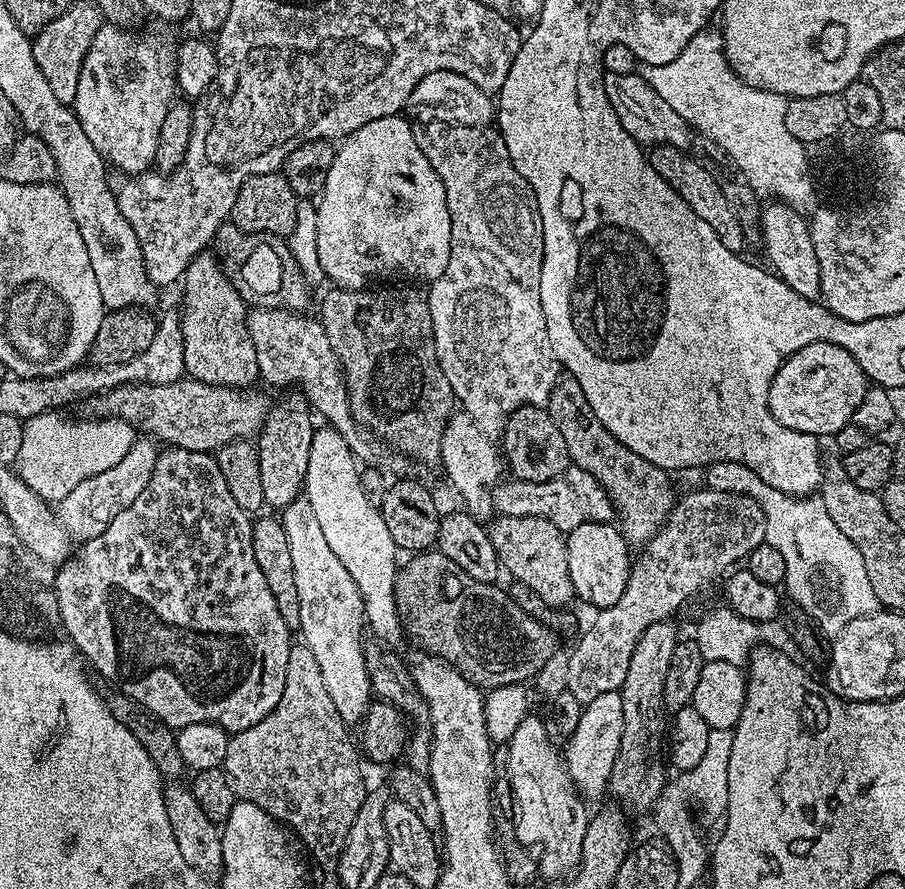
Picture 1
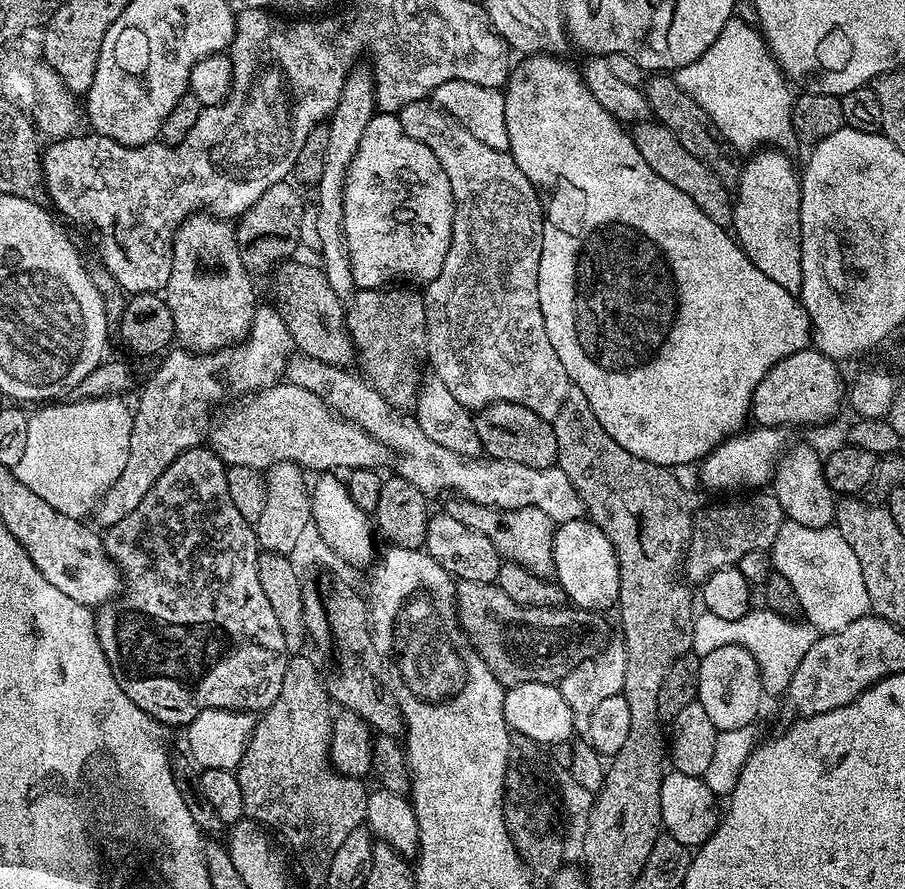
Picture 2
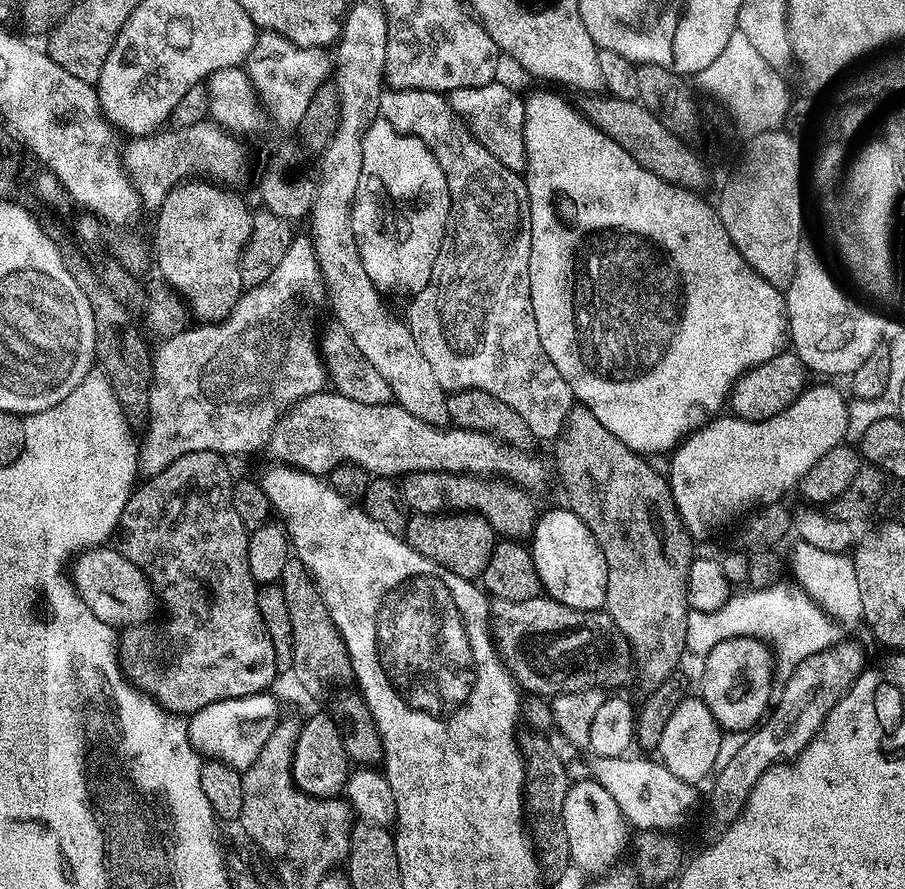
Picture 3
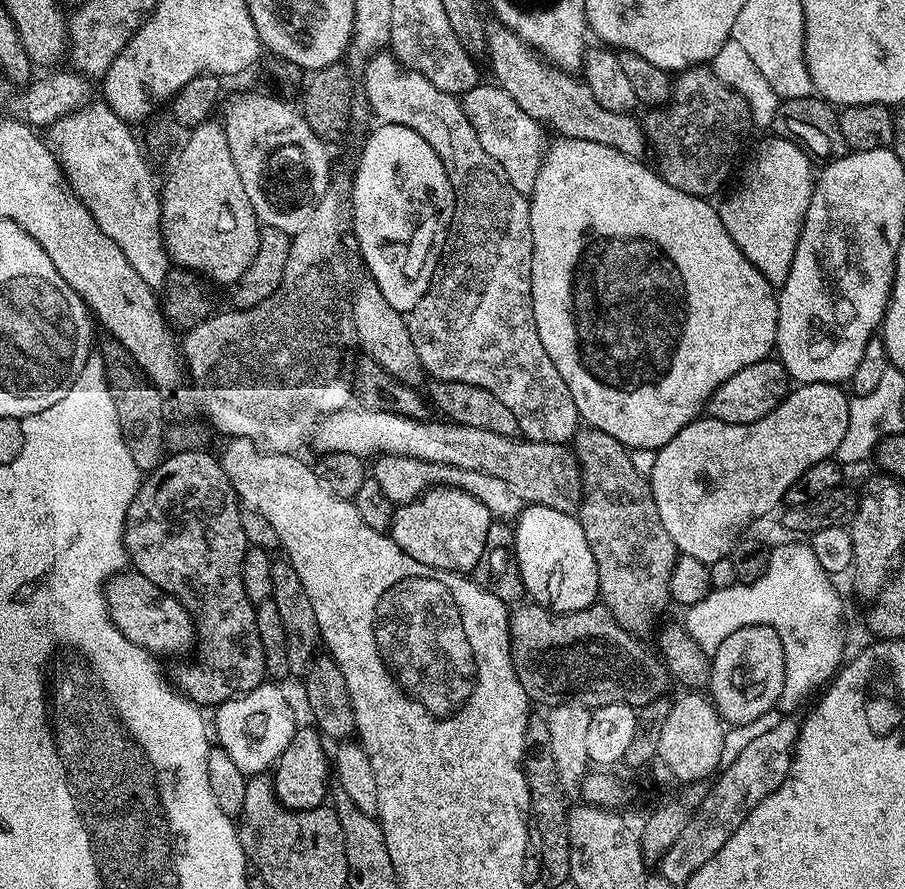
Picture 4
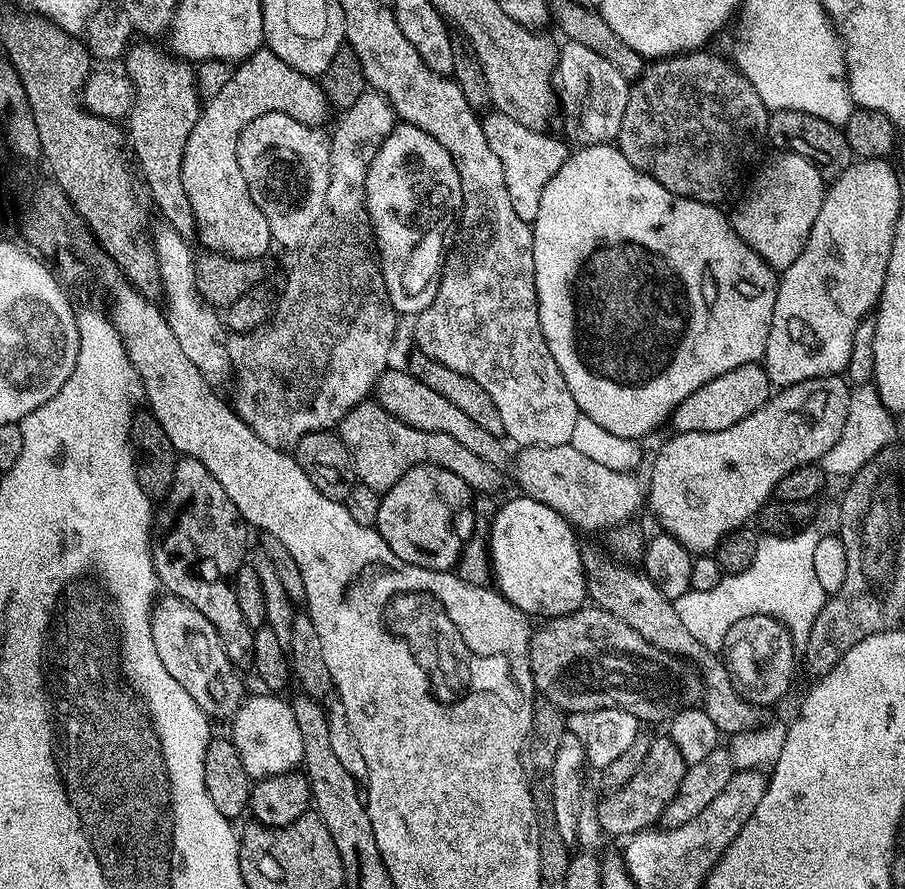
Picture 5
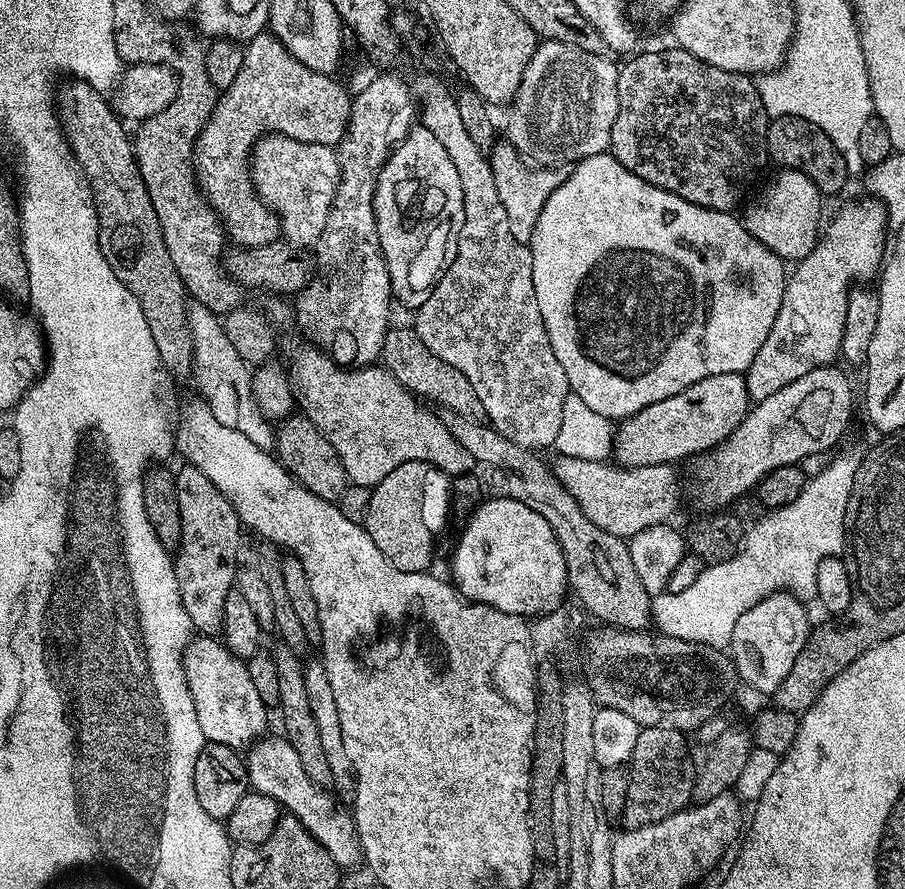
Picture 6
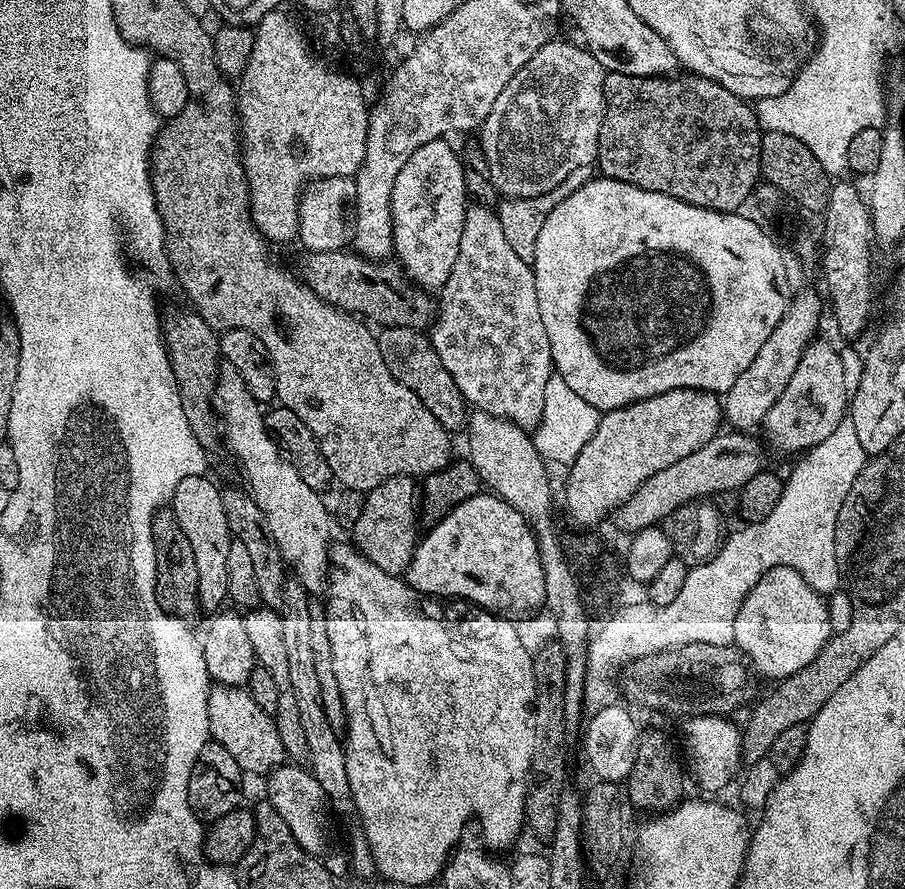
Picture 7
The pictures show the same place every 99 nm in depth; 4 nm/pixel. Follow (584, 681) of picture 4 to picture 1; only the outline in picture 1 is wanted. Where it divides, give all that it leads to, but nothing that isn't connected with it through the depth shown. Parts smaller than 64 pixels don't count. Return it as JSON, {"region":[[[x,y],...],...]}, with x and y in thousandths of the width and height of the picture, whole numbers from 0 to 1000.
{"region":[[[474,619],[454,627],[451,636],[438,645],[438,690],[446,704],[450,719],[456,720],[465,735],[483,738],[499,747],[520,769],[531,776],[548,773],[578,771],[587,760],[592,760],[610,742],[614,733],[617,717],[599,700],[594,700],[577,682],[566,675],[560,665],[552,663],[551,656],[538,657],[519,650],[510,637],[502,637],[485,619]]]}

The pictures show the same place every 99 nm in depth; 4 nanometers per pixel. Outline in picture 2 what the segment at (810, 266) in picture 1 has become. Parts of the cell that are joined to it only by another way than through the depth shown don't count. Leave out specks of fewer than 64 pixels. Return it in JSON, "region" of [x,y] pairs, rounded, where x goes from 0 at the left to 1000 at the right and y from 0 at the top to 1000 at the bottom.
{"region":[[[840,169],[821,186],[811,211],[808,260],[818,280],[864,326],[883,330],[886,322],[886,281],[884,280],[884,200],[882,189],[862,169]]]}

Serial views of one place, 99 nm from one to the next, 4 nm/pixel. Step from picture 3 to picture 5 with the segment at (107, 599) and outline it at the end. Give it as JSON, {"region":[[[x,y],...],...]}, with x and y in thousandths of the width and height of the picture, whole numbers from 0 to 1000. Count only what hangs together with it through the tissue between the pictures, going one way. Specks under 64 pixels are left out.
{"region":[[[178,669],[168,682],[166,713],[170,718],[170,731],[175,731],[175,740],[179,740],[179,749],[183,749],[188,763],[219,790],[230,807],[251,811],[261,804],[272,786],[270,765],[245,727],[241,709],[236,709],[223,686],[214,686],[214,682],[196,670]]]}

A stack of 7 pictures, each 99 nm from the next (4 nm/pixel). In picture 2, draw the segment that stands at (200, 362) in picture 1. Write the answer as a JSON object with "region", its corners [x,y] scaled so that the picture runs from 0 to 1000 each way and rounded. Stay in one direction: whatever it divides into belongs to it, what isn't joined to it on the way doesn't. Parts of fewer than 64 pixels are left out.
{"region":[[[227,237],[206,244],[190,270],[190,298],[183,325],[188,353],[192,353],[193,381],[198,390],[210,396],[239,396],[243,391],[266,386],[278,370],[285,345],[278,315],[280,312],[267,299],[261,276],[261,258],[253,249],[232,243]]]}

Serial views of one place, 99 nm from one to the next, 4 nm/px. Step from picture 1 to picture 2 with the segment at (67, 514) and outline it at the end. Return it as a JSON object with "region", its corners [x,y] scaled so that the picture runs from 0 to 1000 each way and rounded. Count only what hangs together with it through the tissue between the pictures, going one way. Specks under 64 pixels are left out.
{"region":[[[292,344],[284,345],[283,357],[278,363],[278,370],[274,372],[273,378],[269,384],[263,387],[256,388],[254,391],[243,391],[239,396],[210,396],[198,389],[191,390],[189,395],[180,402],[181,406],[173,412],[168,418],[168,424],[159,432],[159,438],[155,441],[155,451],[148,454],[148,467],[146,470],[146,487],[144,488],[144,506],[141,507],[141,514],[139,515],[139,525],[136,526],[135,533],[130,533],[130,538],[118,549],[110,559],[105,573],[104,580],[115,588],[116,595],[125,594],[130,587],[135,587],[135,583],[139,583],[139,578],[145,578],[152,569],[152,565],[157,565],[157,560],[161,560],[161,556],[166,552],[166,547],[170,547],[170,542],[175,542],[175,538],[179,538],[179,529],[183,529],[183,524],[188,524],[188,520],[192,520],[192,515],[197,515],[197,511],[201,511],[206,506],[218,503],[222,498],[221,495],[227,494],[228,490],[228,477],[225,481],[225,471],[230,468],[230,462],[233,461],[238,454],[243,454],[251,448],[255,441],[267,441],[266,443],[277,443],[287,440],[290,436],[297,436],[301,432],[306,431],[315,422],[316,418],[316,403],[322,402],[325,396],[325,388],[323,385],[323,373],[316,367],[314,357],[309,354],[308,350],[304,345],[292,346]]]}

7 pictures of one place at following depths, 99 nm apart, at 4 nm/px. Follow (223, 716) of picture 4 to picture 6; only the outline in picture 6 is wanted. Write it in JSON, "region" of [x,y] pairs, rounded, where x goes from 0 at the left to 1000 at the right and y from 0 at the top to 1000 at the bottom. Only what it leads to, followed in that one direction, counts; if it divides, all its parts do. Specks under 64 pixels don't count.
{"region":[[[293,827],[273,843],[272,858],[277,890],[303,898],[303,902],[307,902],[310,910],[331,921],[334,929],[340,931],[340,937],[357,952],[365,965],[369,965],[377,979],[399,975],[402,972],[402,957],[393,937],[390,915],[386,910],[383,913],[378,906],[370,904],[362,889],[343,880],[343,871],[338,871],[325,839],[320,839],[320,835],[313,827],[301,827]]]}

